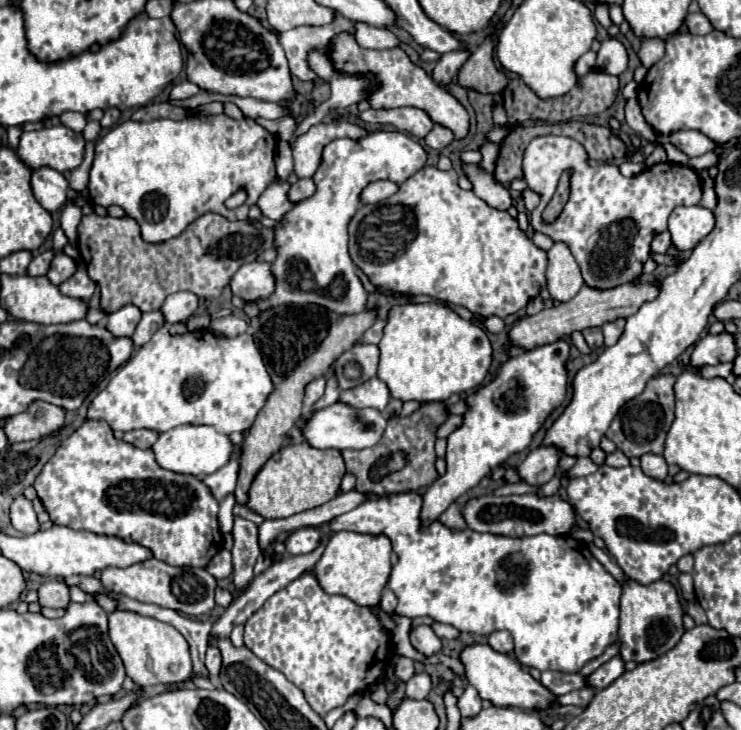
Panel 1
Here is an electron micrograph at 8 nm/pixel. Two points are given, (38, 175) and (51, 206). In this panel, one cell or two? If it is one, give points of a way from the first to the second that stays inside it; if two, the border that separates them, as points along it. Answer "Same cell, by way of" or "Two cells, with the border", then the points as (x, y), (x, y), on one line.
Same cell, by way of (39, 185)

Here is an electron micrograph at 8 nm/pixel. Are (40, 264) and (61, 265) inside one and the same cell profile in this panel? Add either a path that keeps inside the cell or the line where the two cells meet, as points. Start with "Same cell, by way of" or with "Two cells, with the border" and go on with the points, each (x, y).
Two cells, with the border (46, 275), (49, 272), (52, 260), (55, 258), (55, 255), (60, 252)

